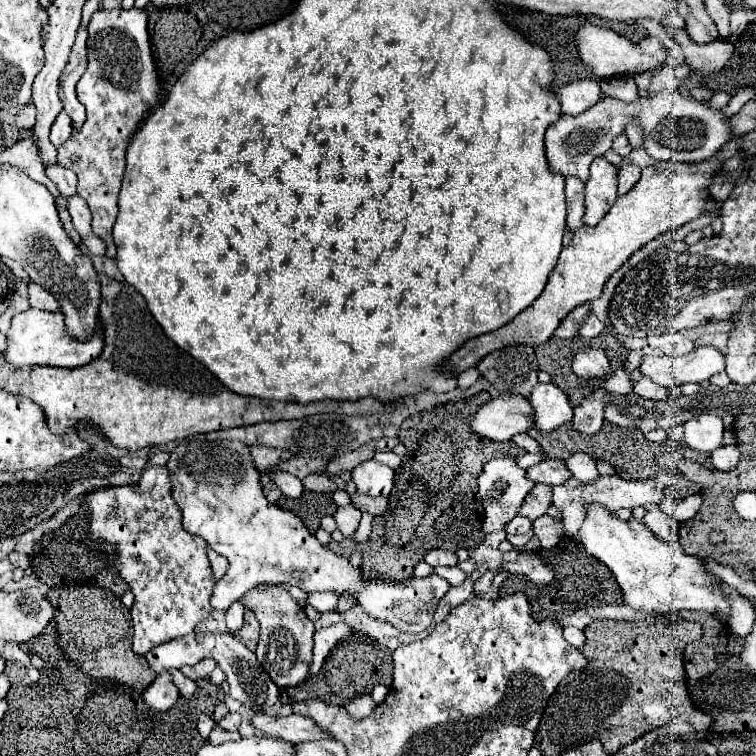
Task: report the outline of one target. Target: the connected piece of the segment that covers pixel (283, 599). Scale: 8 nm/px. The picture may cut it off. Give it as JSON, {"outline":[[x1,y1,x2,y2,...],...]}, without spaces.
{"outline":[[270,585,268,589,250,589,240,597,240,603,254,611,262,631,256,649,256,657,262,661,264,671,278,687,292,687,306,679,308,665,312,661,312,635,314,623,306,617,304,607,300,607,288,591]]}

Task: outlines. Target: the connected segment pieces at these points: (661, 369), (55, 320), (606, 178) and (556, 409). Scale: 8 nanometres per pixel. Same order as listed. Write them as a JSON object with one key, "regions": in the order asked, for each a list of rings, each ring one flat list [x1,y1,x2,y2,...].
{"regions":[[[698,347,684,357,646,357,642,355,642,363,638,371,664,387,684,385,684,383,702,383,708,381,714,373,724,369,724,355,714,347]],[[28,309,24,313,16,313,12,317,12,327,8,329,8,349,4,351,4,357,8,363,14,367,24,367,24,365,52,365,52,367,82,367,90,361,94,361,104,347,104,323,98,319,98,329,92,333,86,341,74,339,66,333,64,325,64,313,48,313,42,309]],[[596,157,592,161,592,167,590,167,590,177,584,183,584,207,586,207,586,213,584,213,582,221,586,225,594,227,608,213,608,209,612,207,614,201,616,201,616,167,610,165,604,157]],[[538,383,528,397,534,411,534,427,552,431,572,419,572,405,566,393,554,383]]]}

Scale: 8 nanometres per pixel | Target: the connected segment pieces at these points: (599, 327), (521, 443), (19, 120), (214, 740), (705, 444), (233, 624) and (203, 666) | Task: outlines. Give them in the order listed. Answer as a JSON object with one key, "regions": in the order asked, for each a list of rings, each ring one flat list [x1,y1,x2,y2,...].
{"regions":[[[590,313,578,335,580,335,580,337,586,337,586,339,592,339,592,337,598,337,598,335,604,331,604,327,606,327,606,325,604,325,594,313]],[[516,435,516,437,512,437,512,441,514,441,518,447,526,449,528,453,538,453,538,451,540,451,540,445,538,445,532,437,528,437,528,435]],[[32,103,26,105,26,107,22,107,16,113,16,127,20,127,20,129,32,129,34,127,34,121,36,121,34,117,36,117,36,109,34,109]],[[216,727,209,735,209,742,213,745,219,745,226,741,240,741,241,736,239,733,230,733,230,731,224,731,222,727]],[[700,415,684,423,684,441,696,451,712,453,714,449,722,447,722,435,722,419,714,415]],[[236,601,236,603,232,603,232,605,228,607,228,611,226,611,226,627,228,627,232,633,236,633,242,625,244,625,244,607]],[[204,659,204,661,200,661,200,663,194,665,194,667,182,667,182,673,184,673,188,679,198,681,198,679,202,679,202,677,208,677,208,675,214,671,214,667,216,667,216,661]]]}

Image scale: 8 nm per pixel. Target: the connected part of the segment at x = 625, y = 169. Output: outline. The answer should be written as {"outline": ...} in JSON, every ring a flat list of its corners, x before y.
{"outline":[[634,163,622,165,618,169,618,195,626,195,636,185,636,181,640,179,640,171,642,169]]}

